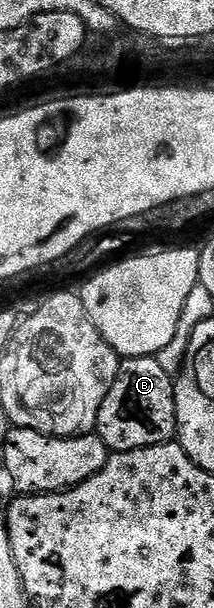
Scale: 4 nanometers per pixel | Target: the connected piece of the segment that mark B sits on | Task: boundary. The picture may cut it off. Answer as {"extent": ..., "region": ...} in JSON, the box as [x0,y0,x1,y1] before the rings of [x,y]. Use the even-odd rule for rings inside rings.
{"extent":[95,357,177,452],"region":[[[156,357],[125,359],[115,385],[99,409],[95,434],[108,445],[110,452],[134,451],[177,439],[175,379],[164,371]]]}

